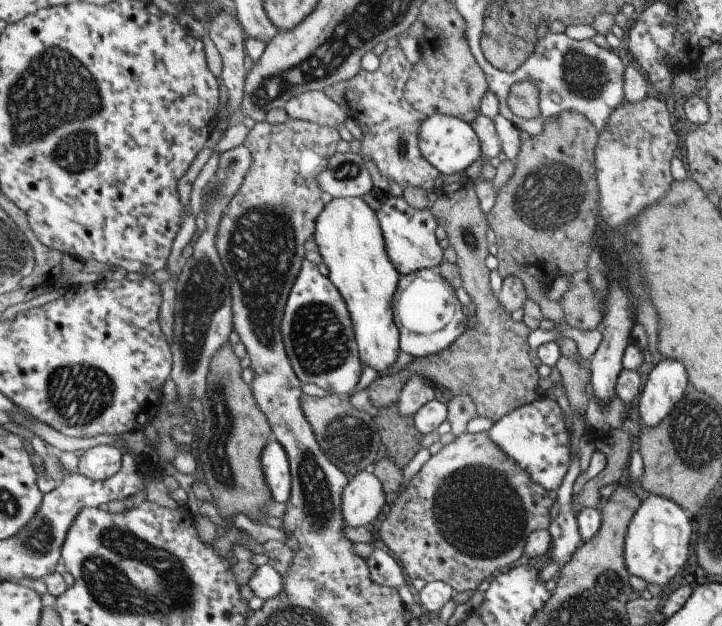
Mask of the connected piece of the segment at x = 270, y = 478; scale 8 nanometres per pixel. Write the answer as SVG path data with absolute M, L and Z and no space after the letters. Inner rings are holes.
M271 439L270 444L265 448L262 464L274 500L278 503L289 502L294 486L292 467L288 452L277 439Z

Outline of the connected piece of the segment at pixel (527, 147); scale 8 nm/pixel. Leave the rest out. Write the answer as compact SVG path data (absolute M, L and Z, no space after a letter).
M575 110L565 111L545 124L541 134L522 142L514 176L497 190L494 205L487 213L489 228L497 232L494 257L499 256L507 266L507 272L497 268L497 274L503 280L509 276L519 278L525 284L527 299L539 306L558 304L545 296L555 278L586 270L600 202L596 149L601 132Z

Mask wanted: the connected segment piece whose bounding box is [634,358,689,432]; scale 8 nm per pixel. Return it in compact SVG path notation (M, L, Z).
M663 359L655 363L655 367L643 378L643 392L640 394L639 404L637 404L637 412L639 413L639 421L634 425L634 431L645 428L655 428L659 425L669 412L677 406L679 400L683 398L685 390L689 387L685 380L685 368L683 363L677 359Z

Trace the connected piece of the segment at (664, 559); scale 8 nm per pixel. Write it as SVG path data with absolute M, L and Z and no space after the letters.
M645 494L641 507L628 526L625 538L624 558L628 574L644 580L647 584L667 584L687 560L694 518L687 518L683 508L667 498Z

